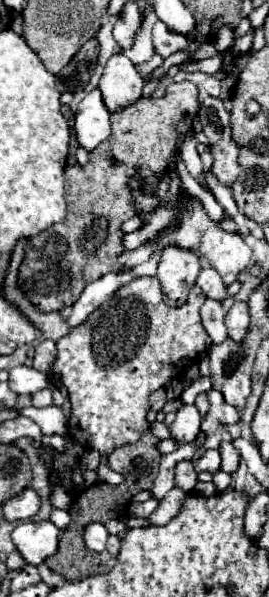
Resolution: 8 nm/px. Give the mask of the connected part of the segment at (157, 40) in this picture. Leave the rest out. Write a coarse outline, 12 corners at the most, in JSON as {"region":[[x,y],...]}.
{"region":[[161,20],[153,26],[153,46],[169,58],[187,48],[187,36],[171,34]]}

